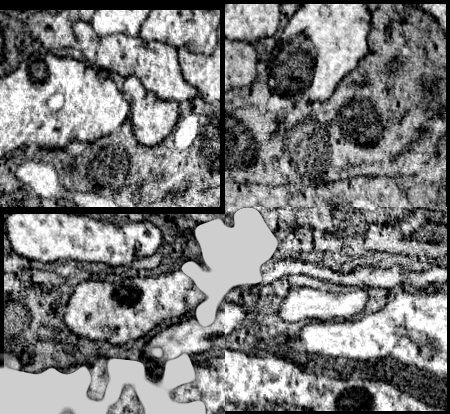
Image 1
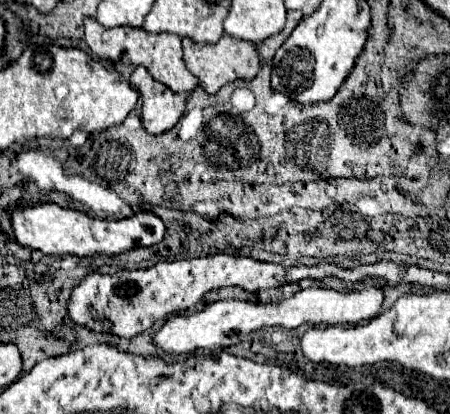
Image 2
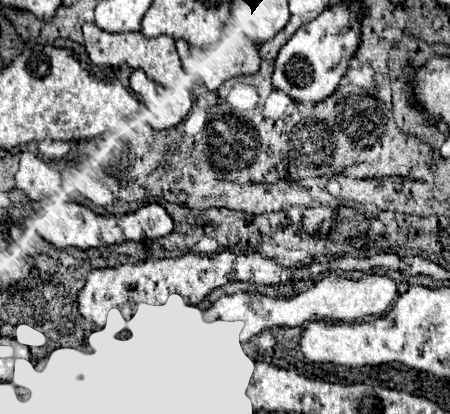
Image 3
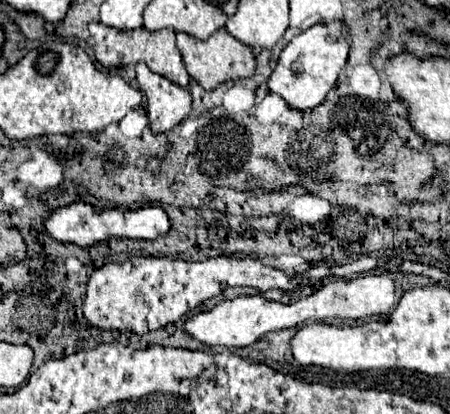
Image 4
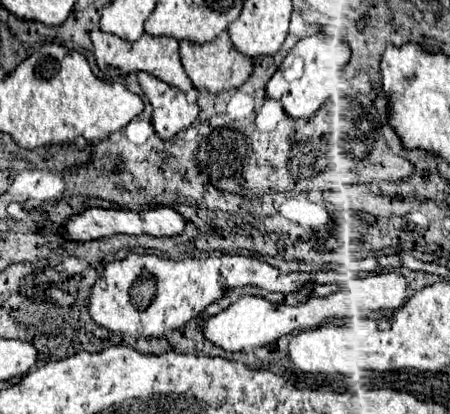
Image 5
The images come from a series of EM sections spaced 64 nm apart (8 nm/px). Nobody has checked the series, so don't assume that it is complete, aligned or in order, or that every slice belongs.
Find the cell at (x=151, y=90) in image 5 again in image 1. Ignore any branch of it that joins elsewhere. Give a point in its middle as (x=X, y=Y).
(x=152, y=120)

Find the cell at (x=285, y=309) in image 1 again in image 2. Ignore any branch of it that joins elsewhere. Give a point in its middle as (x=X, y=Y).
(x=224, y=324)

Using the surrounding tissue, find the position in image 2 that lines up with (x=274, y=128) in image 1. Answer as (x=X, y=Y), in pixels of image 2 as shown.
(x=278, y=125)

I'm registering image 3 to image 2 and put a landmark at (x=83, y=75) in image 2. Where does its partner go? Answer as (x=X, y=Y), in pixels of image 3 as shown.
(x=80, y=78)

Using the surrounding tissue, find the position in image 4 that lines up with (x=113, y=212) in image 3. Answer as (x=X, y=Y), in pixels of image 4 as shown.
(x=110, y=213)

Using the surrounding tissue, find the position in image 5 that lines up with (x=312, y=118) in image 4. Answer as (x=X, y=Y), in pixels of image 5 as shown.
(x=309, y=123)

